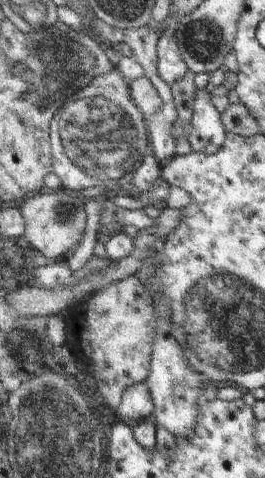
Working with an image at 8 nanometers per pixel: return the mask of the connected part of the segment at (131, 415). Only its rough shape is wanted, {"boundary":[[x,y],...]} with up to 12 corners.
{"boundary":[[147,381],[125,393],[115,418],[137,423],[154,415]]}

